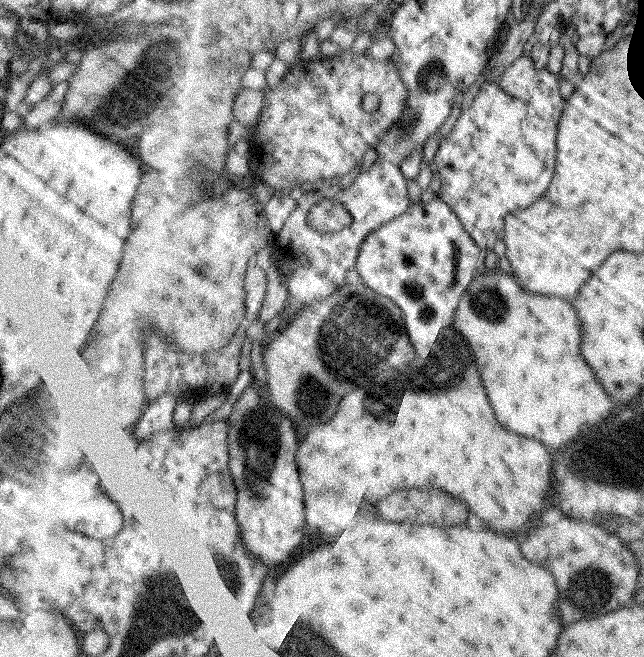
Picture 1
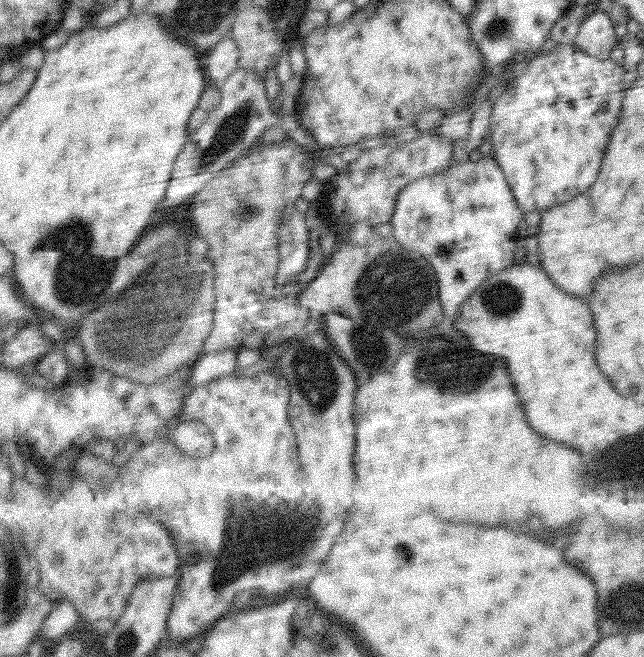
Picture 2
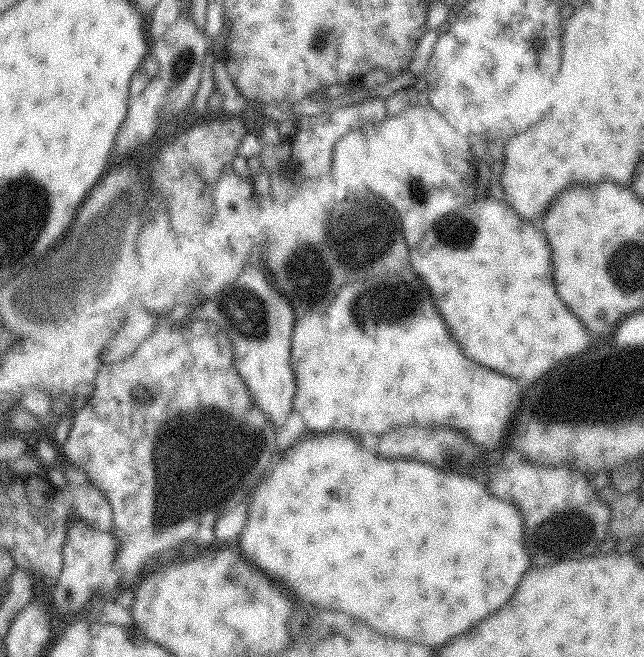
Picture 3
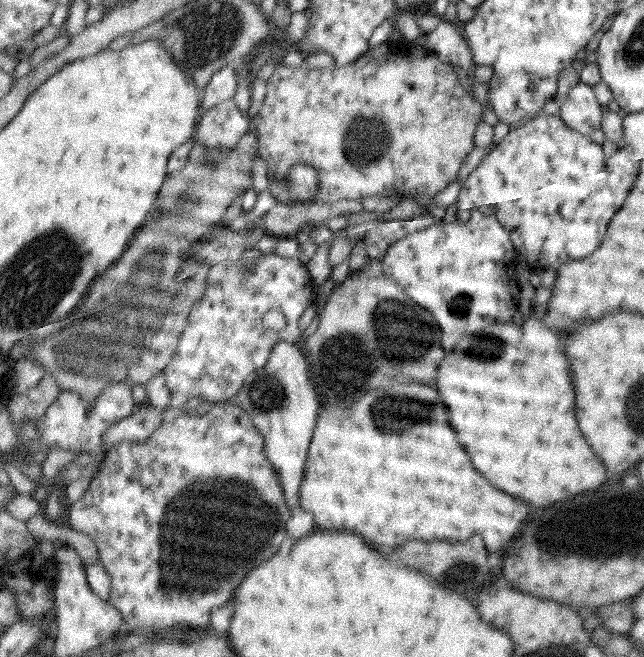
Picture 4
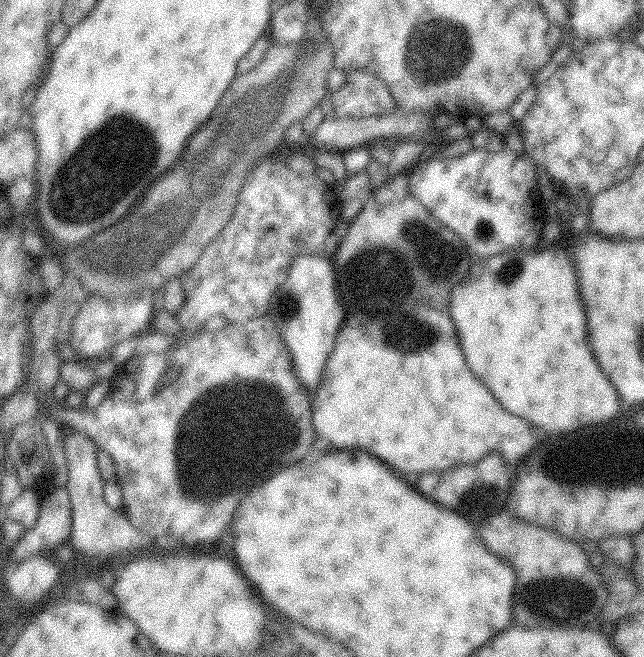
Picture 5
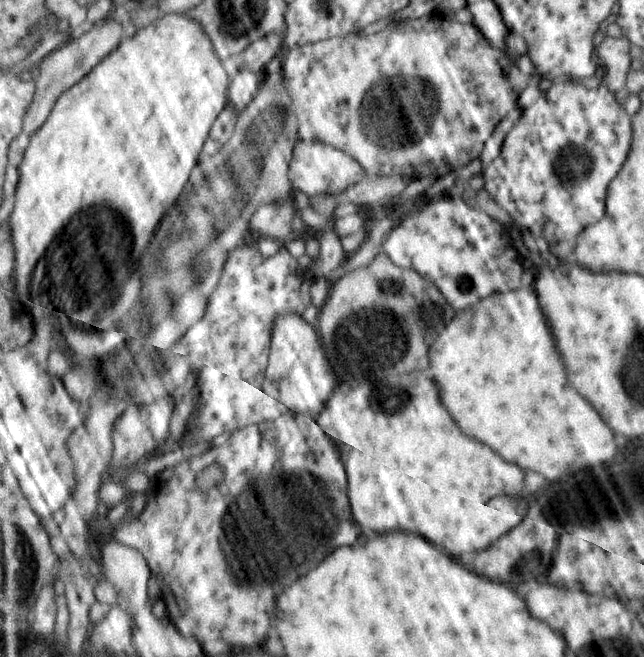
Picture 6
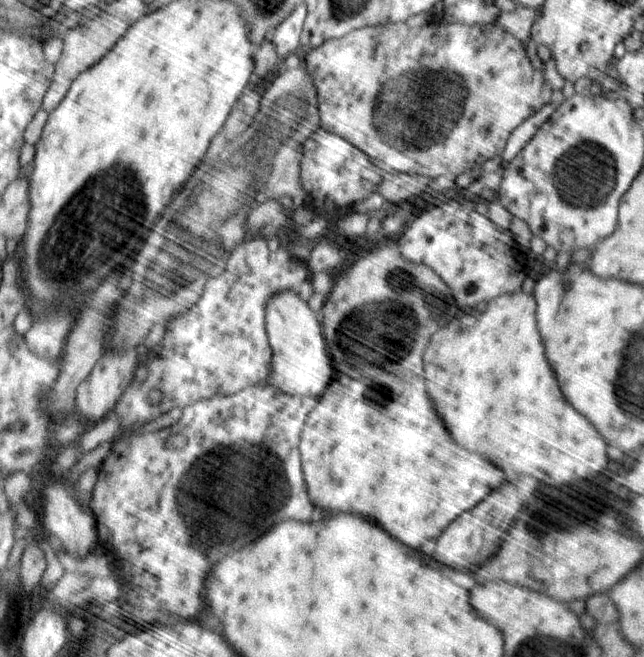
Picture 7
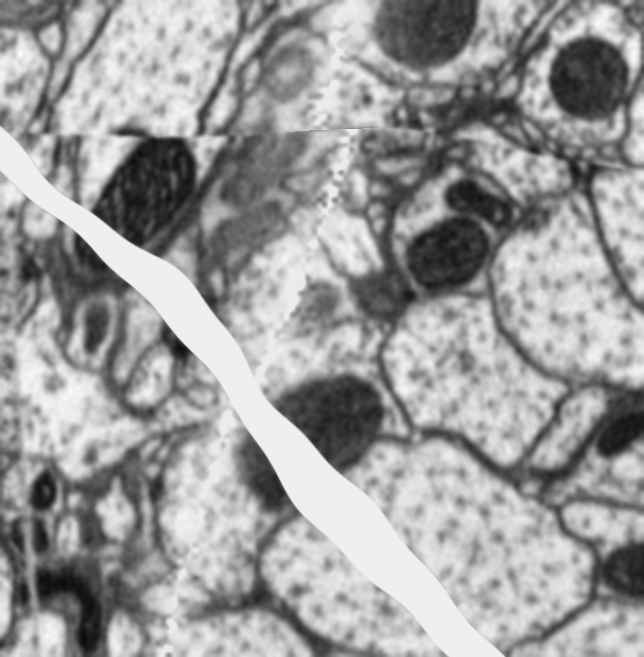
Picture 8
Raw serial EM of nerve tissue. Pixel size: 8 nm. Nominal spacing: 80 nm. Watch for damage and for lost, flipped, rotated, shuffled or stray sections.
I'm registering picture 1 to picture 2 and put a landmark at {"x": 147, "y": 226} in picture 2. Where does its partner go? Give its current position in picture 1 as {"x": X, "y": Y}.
{"x": 98, "y": 315}

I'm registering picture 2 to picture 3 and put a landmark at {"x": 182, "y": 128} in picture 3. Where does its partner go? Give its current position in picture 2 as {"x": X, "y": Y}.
{"x": 239, "y": 165}

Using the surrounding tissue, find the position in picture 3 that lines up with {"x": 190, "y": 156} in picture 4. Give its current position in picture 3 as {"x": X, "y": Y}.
{"x": 150, "y": 70}

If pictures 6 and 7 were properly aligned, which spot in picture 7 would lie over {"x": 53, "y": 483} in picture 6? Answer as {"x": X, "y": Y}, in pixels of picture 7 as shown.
{"x": 12, "y": 442}

